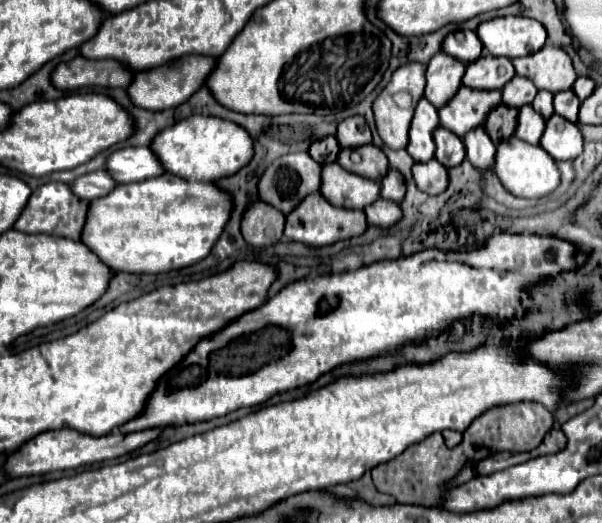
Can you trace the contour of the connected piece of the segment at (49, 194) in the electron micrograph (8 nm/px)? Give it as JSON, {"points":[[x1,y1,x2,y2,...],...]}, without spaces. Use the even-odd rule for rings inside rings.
{"points":[[48,182,44,186,40,186,38,190,32,192,24,212,20,214,20,218,16,220,16,230,26,232,26,234,56,234,56,236,64,236,64,238,82,238,82,228,86,224,86,216,88,216,88,208,90,202,78,198,76,194,72,194,68,184,62,182]]}

